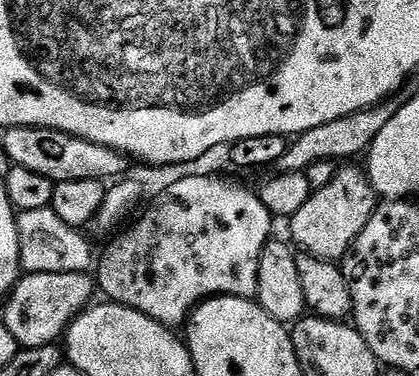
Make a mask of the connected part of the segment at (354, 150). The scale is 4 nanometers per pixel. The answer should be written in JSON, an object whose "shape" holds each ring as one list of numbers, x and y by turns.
{"shape":[[390,99,380,105,373,106,363,112,355,112,349,116,340,117,325,123,323,127,311,127,311,131,300,134,296,139,290,140,289,150,279,159,276,168,282,174,305,173,312,164,320,161,349,161,353,157,362,156,369,148,375,136,386,127,400,109,400,102]]}

